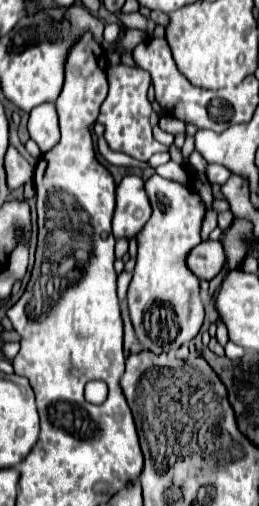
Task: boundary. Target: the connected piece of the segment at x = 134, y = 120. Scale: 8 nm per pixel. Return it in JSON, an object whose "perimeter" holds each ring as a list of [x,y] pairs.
{"perimeter":[[[116,64],[108,68],[108,82],[110,82],[110,92],[106,100],[102,102],[100,116],[98,116],[98,122],[106,126],[104,138],[108,146],[112,150],[134,156],[140,162],[146,162],[156,152],[168,152],[168,146],[160,144],[152,136],[152,126],[150,126],[152,108],[146,98],[148,88],[150,88],[150,74],[142,68],[130,68],[126,64]]]}

